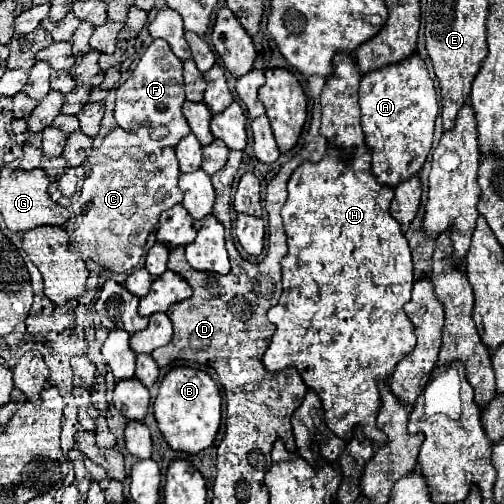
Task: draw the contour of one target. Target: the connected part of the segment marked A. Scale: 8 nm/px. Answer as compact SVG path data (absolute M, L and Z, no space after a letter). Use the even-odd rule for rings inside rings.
M414 52L396 64L386 64L380 70L370 70L360 80L362 130L366 146L372 150L372 174L380 184L396 186L422 168L434 136L434 120L440 104L434 80L426 62Z

